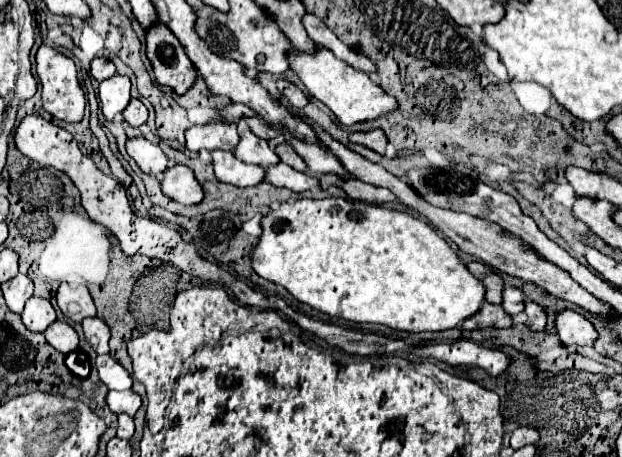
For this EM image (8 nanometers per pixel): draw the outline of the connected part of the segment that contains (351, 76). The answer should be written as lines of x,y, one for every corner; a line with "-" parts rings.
318,48
316,54
300,52
290,58
290,66
296,72
296,76
304,82
310,96
324,102
336,114
340,124
344,124
344,126
352,126
352,124
368,122
368,120
378,120
398,108
396,98
388,96
382,90
382,86
372,82
372,78
368,74
338,60
328,48

